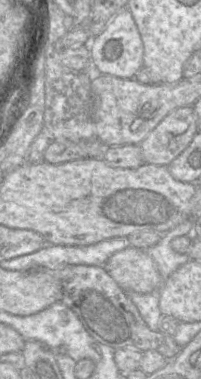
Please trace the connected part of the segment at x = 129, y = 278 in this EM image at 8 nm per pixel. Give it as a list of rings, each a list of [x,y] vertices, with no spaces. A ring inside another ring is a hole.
[[[129,246],[114,253],[104,267],[125,291],[147,294],[163,283],[155,262],[140,248]]]

